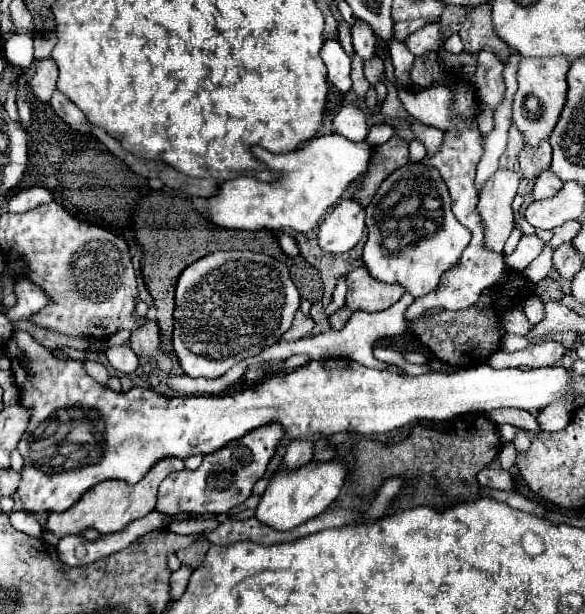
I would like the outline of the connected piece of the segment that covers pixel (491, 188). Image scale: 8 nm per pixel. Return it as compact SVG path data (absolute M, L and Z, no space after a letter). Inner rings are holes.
M498 168L480 190L478 212L486 226L486 244L494 252L502 252L506 238L514 228L512 200L518 190L520 174L510 168Z

